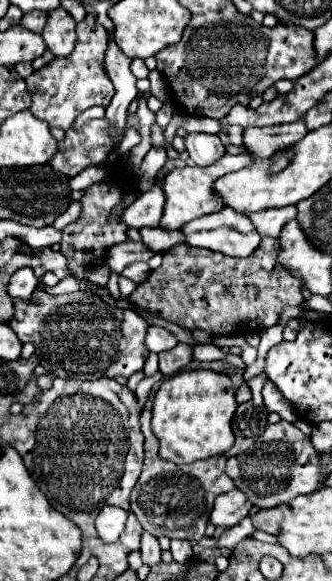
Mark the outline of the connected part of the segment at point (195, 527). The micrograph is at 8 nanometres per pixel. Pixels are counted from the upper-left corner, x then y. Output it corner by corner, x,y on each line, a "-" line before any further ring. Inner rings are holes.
142,410
140,424
142,432
146,436
144,442
144,468
140,474
138,484
132,490
132,514
138,518
142,528
154,536
168,536
168,538
180,538
180,540
190,540
192,544
200,542
204,538
204,530
208,524
208,516
212,512
214,498
218,494
224,494
234,488
234,482
226,476
224,464
226,456
212,456
208,460
200,460
198,468
192,470
194,466
176,466
172,462
160,460
158,456
158,440
150,428
150,410
-
180,470
192,472
192,476
198,476
198,484
150,484
150,480
166,474
176,474
-
198,472
198,474
194,474

